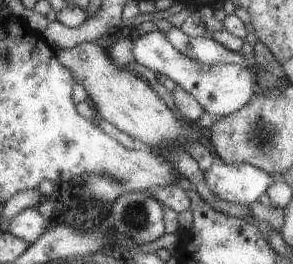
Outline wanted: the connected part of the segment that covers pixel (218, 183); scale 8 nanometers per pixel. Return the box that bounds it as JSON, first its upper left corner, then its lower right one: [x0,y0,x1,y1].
[203,156,275,207]

